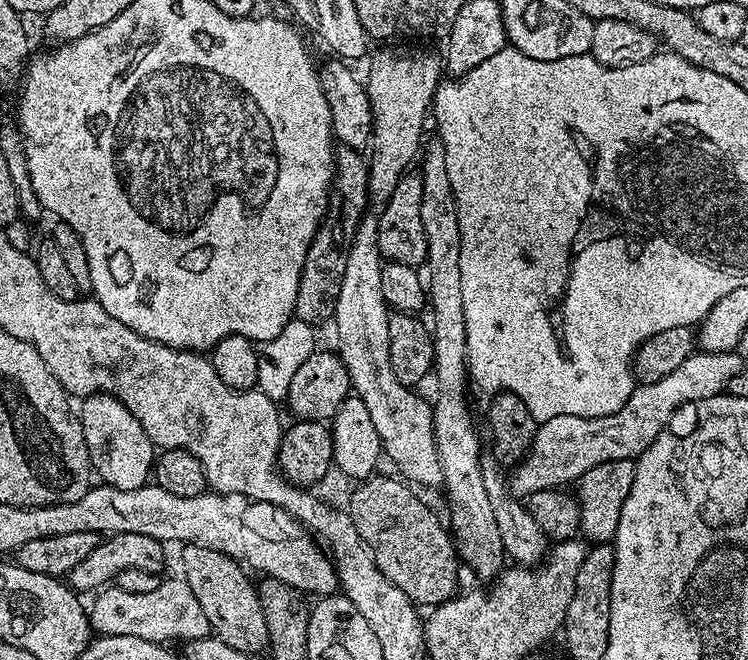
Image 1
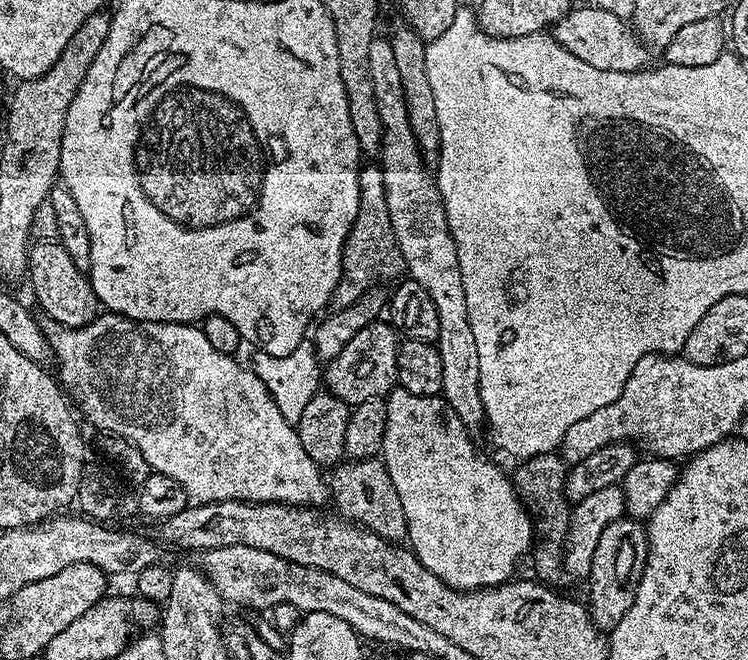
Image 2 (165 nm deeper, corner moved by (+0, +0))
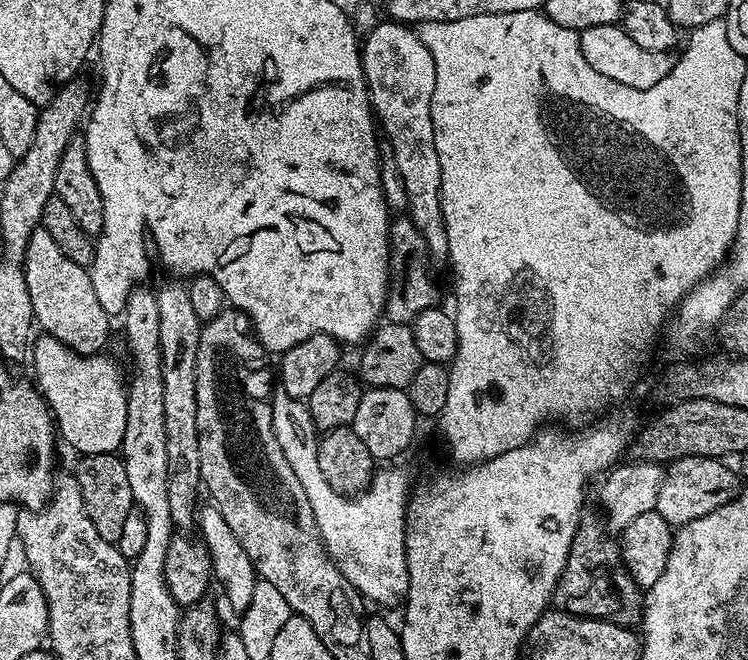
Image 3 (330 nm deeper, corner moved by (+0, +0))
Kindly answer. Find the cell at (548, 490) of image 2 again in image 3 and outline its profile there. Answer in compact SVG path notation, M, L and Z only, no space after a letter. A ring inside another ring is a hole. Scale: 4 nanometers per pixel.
M585 530L577 531L576 533L576 541L572 544L572 549L570 550L570 554L566 558L566 566L562 570L562 574L558 578L558 586L554 590L554 594L552 595L552 604L555 605L557 609L561 612L569 612L571 616L590 616L593 618L607 618L612 621L613 624L623 624L625 626L636 626L641 623L642 617L644 615L644 598L642 595L642 589L639 588L634 582L634 578L624 567L624 559L620 554L620 541L616 538L608 538L612 540L604 541L596 541L592 540L592 536L588 532L584 532Z

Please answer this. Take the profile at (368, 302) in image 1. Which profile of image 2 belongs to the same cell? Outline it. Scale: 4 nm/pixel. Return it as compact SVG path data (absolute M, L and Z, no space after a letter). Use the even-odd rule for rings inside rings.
M399 386L392 389L384 400L386 406L386 434L384 435L384 451L382 459L386 470L390 474L390 482L394 482L394 490L398 490L398 502L402 502L402 514L406 514L408 534L407 543L412 553L430 570L430 574L438 574L446 586L456 588L459 592L475 592L477 588L492 588L496 584L506 584L517 575L516 563L529 555L534 543L532 530L533 519L528 515L528 509L516 495L516 488L511 482L509 473L503 472L492 460L487 460L476 449L476 444L471 440L470 429L454 414L454 410L440 396L415 396Z

